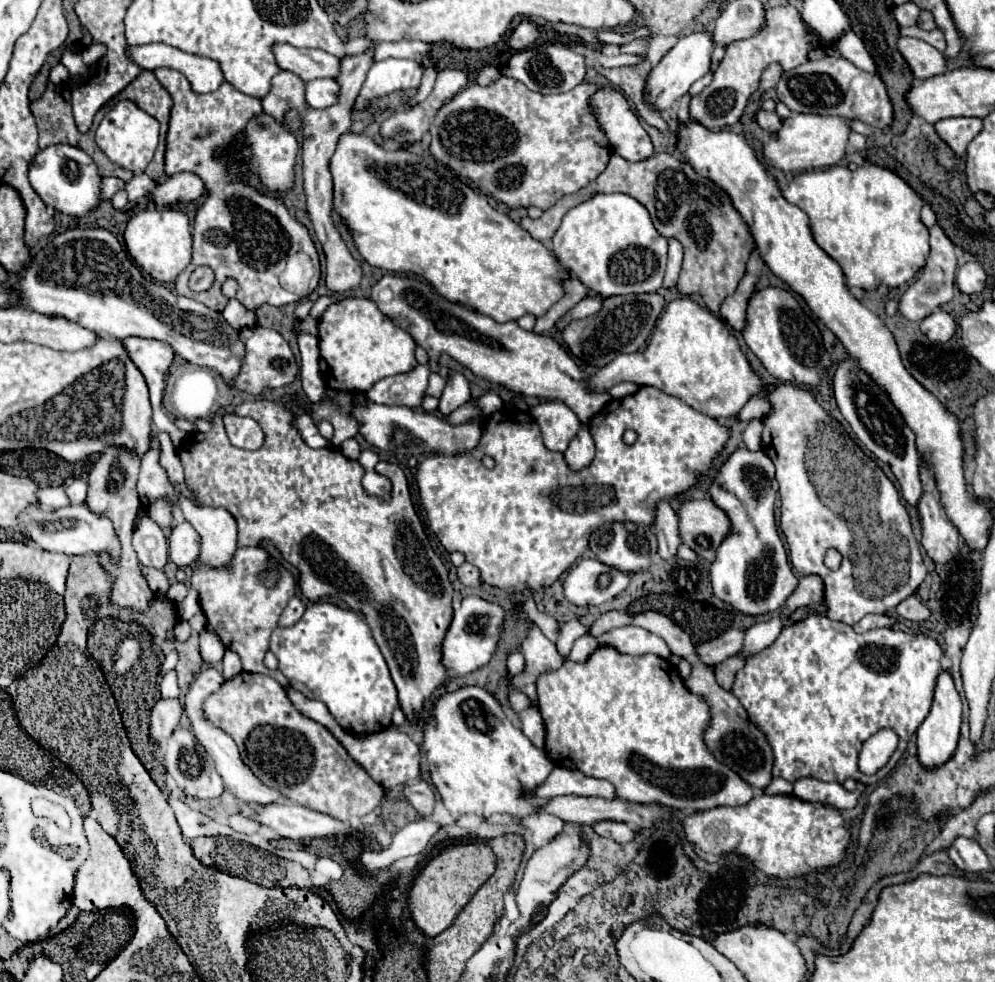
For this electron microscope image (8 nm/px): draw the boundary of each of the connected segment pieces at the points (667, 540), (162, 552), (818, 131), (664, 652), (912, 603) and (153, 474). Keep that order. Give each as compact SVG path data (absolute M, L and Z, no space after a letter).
M665 500L659 502L653 528L655 528L657 540L659 540L659 556L663 560L669 560L669 558L677 556L677 548L681 544L681 536L679 536L677 516L675 516L675 512L673 512L669 502L665 502Z
M143 510L137 516L137 528L133 532L133 548L137 558L145 566L165 568L167 564L167 536Z
M793 114L783 120L783 128L777 138L771 138L763 146L765 158L779 170L811 170L811 168L827 168L835 166L845 156L847 138L851 134L849 118L833 118L833 116L815 116L815 114Z
M623 626L621 628L621 648L615 648L621 654L657 654L661 658L669 656L669 646L663 638L651 634L639 626Z
M909 596L907 600L903 600L897 606L897 614L905 620L913 620L913 622L921 622L929 618L929 608L925 606L925 602L921 602L917 596Z
M155 434L151 436L151 448L143 456L141 462L141 472L139 472L139 482L137 482L137 492L141 496L143 506L153 504L155 500L163 498L167 500L173 508L179 506L179 496L187 496L189 500L195 500L195 494L187 488L187 484L173 484L165 472L165 468L159 464L159 440Z

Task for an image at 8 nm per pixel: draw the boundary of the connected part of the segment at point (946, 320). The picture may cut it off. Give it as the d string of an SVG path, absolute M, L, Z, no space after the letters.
M935 310L931 316L927 316L921 324L921 332L929 336L935 342L947 342L957 332L957 318L947 310Z

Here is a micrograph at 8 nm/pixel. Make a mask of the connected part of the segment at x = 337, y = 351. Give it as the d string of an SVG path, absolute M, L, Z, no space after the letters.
M341 298L319 318L319 366L325 384L337 392L367 392L377 380L415 368L415 340L383 316L373 300Z

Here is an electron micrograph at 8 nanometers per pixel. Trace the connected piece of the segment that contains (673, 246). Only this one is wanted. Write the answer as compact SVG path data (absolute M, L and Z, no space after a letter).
M669 238L669 260L667 260L667 270L665 270L665 280L663 280L665 288L673 288L677 284L681 262L683 262L683 246L675 238Z

